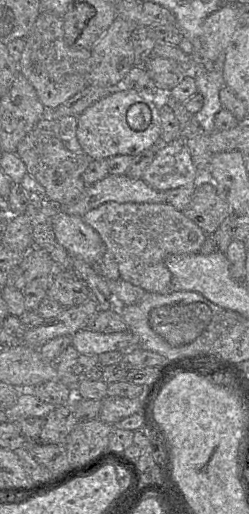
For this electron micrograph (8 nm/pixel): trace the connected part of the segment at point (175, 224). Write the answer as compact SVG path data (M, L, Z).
M106 202L82 218L100 235L105 250L118 264L120 278L146 292L168 294L173 291L165 258L173 254L199 253L207 236L182 211L168 203Z

